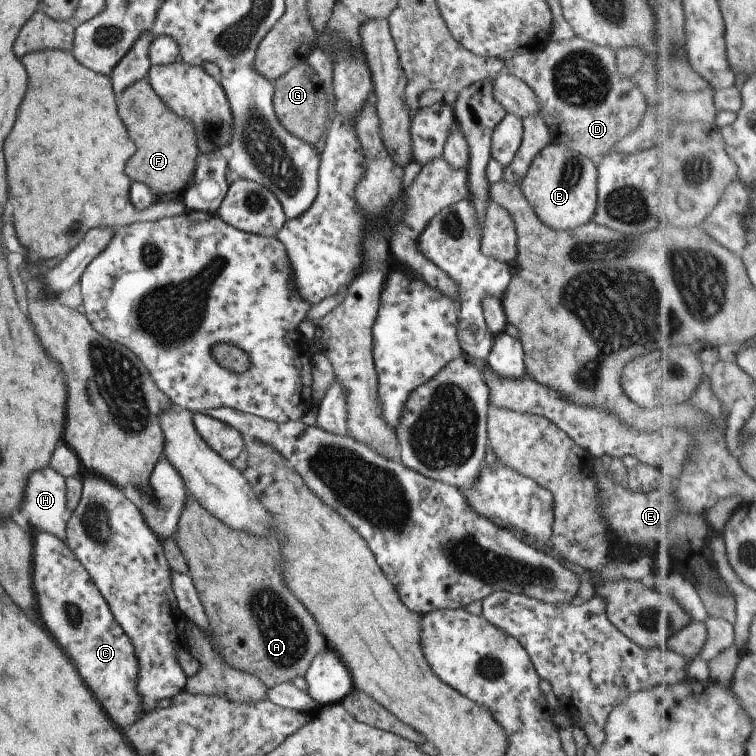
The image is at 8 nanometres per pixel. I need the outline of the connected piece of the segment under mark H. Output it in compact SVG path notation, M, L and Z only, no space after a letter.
M46 466L28 476L22 498L22 510L28 514L28 522L64 543L68 543L66 483L56 470Z

